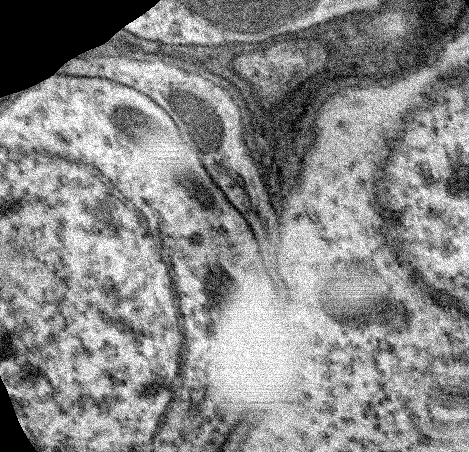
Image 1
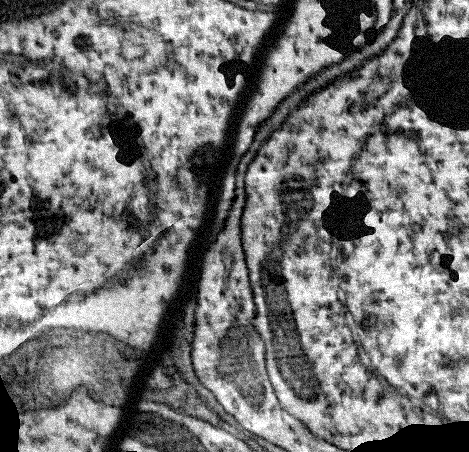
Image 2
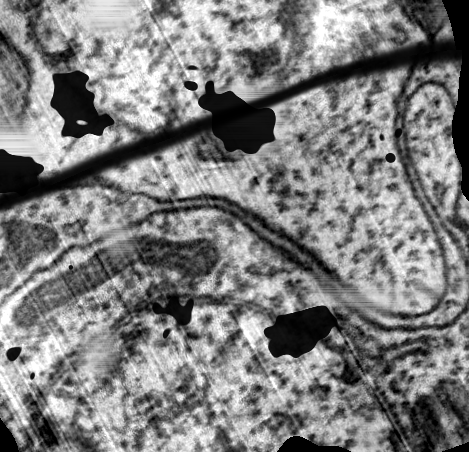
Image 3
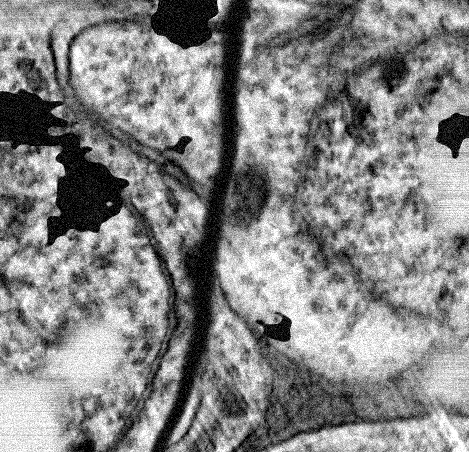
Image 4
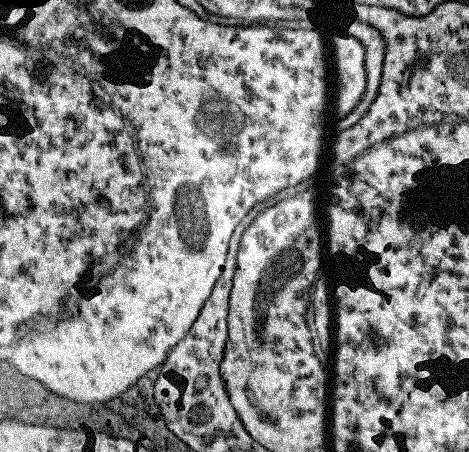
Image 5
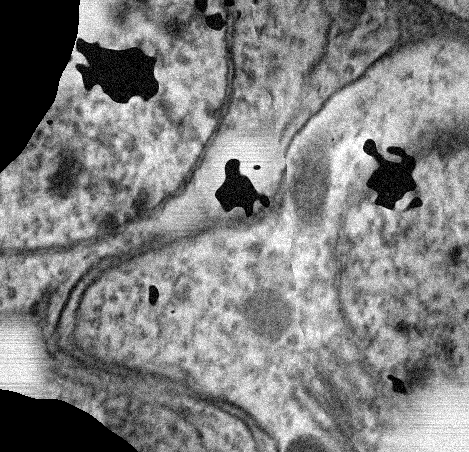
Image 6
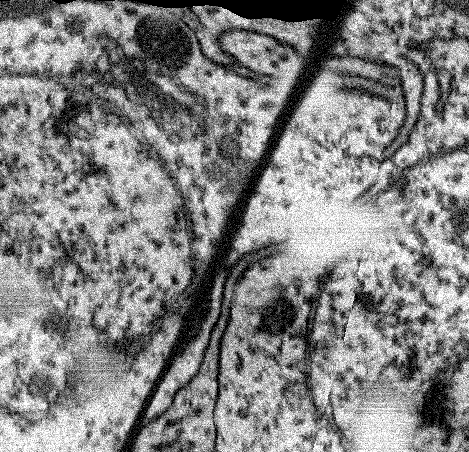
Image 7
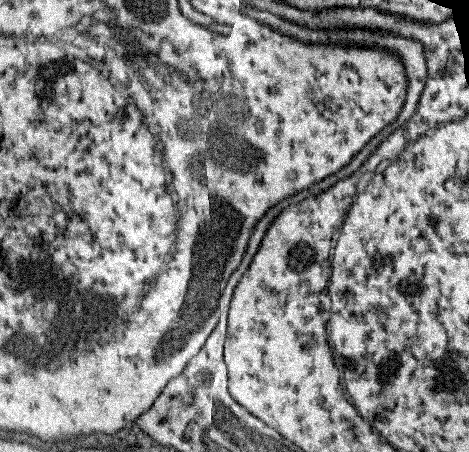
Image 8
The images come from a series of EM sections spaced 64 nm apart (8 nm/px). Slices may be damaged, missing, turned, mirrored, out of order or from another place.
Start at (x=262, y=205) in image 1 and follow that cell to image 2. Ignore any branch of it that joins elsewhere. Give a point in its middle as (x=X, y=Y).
(x=228, y=358)

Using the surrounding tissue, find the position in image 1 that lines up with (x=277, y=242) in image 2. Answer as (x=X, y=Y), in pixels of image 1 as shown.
(x=217, y=238)

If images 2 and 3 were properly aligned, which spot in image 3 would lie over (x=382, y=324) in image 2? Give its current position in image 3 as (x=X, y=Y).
(x=105, y=371)

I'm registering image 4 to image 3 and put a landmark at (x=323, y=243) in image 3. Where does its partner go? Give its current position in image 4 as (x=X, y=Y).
(x=174, y=129)

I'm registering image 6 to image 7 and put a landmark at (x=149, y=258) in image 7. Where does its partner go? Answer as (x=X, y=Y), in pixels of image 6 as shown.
(x=378, y=232)

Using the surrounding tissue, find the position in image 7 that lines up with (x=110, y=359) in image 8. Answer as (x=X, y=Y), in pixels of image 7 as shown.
(x=125, y=400)

